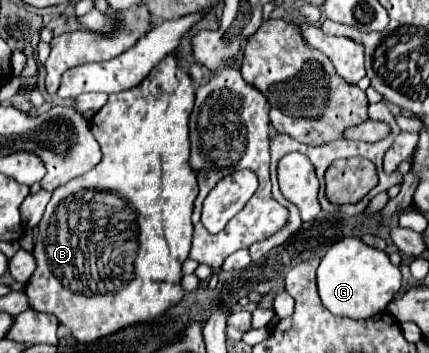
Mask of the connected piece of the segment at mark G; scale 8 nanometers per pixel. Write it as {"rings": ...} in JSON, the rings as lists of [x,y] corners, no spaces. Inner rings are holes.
{"rings":[[[356,236],[342,238],[334,246],[330,246],[330,250],[320,260],[316,276],[322,304],[334,316],[346,316],[354,320],[372,318],[374,314],[382,312],[386,304],[394,298],[394,294],[400,290],[402,282],[400,270],[382,250],[364,244]]]}

